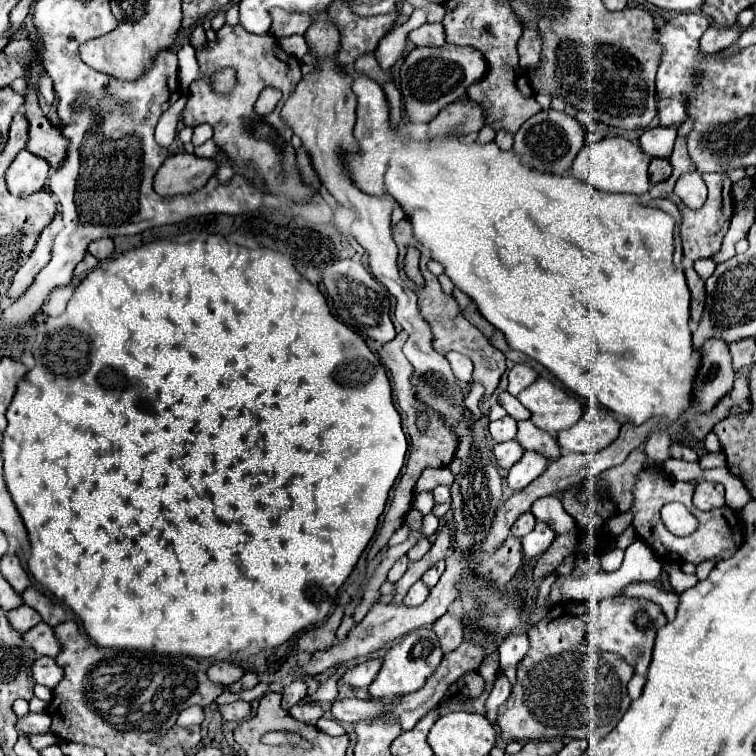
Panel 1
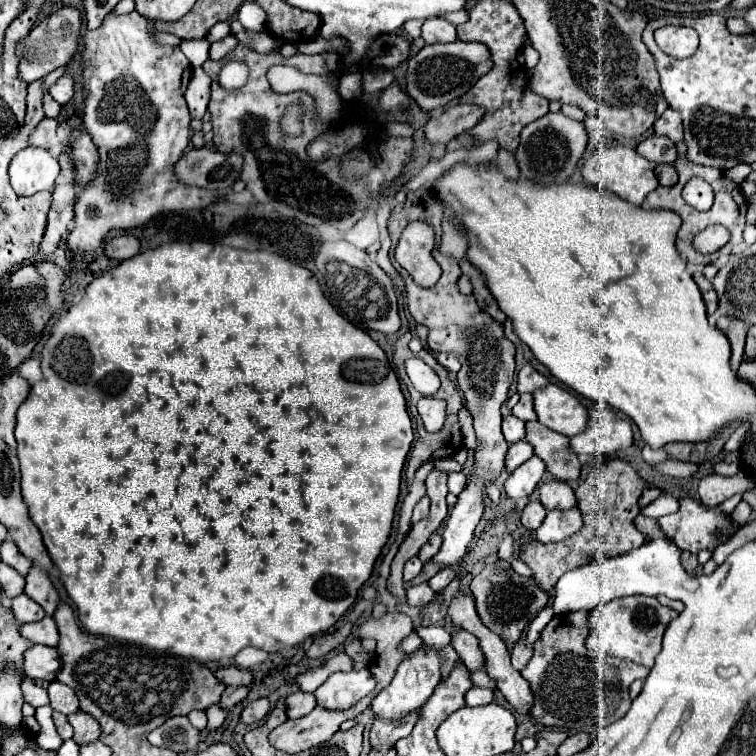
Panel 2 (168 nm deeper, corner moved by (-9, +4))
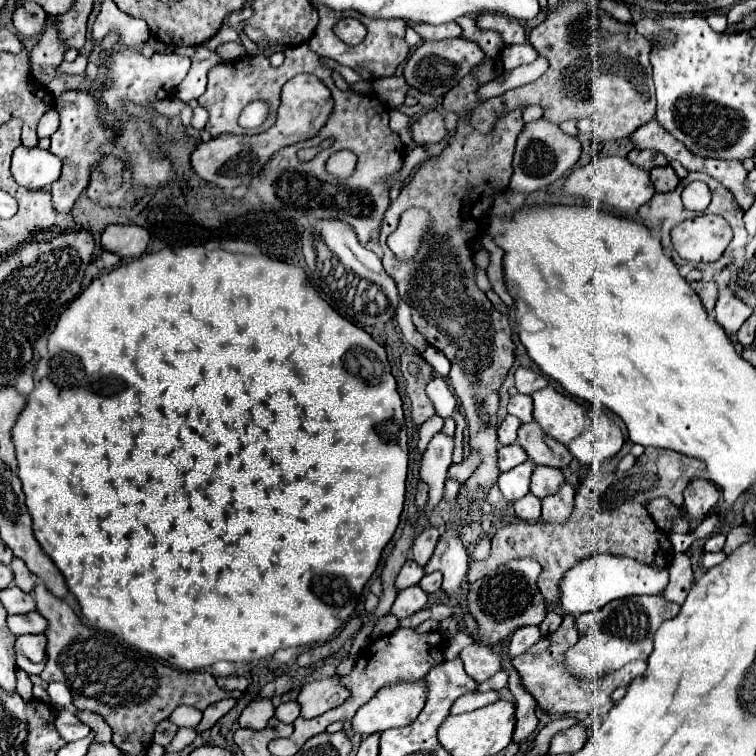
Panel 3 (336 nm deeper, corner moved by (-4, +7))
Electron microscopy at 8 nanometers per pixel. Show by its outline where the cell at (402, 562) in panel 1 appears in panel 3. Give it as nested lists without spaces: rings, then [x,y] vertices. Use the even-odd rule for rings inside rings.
[[[406,560],[406,564],[402,566],[398,578],[396,578],[396,588],[408,588],[412,584],[418,584],[418,580],[424,576],[424,568],[418,566],[414,560]]]

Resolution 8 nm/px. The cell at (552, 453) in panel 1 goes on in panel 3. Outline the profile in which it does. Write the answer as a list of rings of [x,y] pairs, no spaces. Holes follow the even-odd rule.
[[[534,420],[518,428],[518,444],[526,450],[534,464],[562,470],[572,462],[572,454],[568,452],[568,448],[550,438]]]

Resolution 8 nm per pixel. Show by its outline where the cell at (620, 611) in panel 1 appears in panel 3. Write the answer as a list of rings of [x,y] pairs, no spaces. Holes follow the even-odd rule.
[[[630,596],[608,602],[596,612],[586,612],[576,618],[580,632],[578,644],[566,652],[566,668],[580,678],[594,678],[606,672],[618,670],[632,660],[648,660],[652,652],[652,640],[658,626],[674,618],[680,606],[666,602],[662,596]]]

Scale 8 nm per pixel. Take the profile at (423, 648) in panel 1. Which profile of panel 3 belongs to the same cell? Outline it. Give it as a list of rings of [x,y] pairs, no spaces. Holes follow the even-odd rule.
[[[400,680],[398,684],[390,684],[382,688],[370,702],[366,702],[352,718],[352,728],[360,732],[362,736],[374,734],[374,732],[384,732],[388,728],[400,728],[404,724],[410,724],[416,720],[416,716],[424,708],[424,700],[428,696],[428,686],[422,680]]]

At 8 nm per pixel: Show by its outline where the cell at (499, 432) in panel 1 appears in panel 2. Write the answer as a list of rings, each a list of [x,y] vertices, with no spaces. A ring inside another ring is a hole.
[[[515,415],[503,417],[503,435],[507,439],[507,443],[517,443],[525,437],[525,421],[517,419]]]

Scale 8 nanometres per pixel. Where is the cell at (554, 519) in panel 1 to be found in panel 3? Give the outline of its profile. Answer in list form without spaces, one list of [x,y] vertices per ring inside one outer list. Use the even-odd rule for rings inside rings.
[[[536,466],[530,482],[530,492],[542,500],[558,492],[560,484],[564,484],[564,474],[560,470],[548,466]]]

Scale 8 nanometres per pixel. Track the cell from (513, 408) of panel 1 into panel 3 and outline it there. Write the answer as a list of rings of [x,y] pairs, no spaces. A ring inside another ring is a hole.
[[[516,394],[508,402],[508,414],[520,418],[520,422],[532,420],[532,398],[526,394]]]

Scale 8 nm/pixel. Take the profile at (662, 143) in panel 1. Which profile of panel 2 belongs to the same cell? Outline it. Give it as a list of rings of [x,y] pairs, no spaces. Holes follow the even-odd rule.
[[[651,135],[645,141],[641,141],[637,145],[637,153],[645,159],[649,159],[651,163],[659,165],[659,163],[673,163],[677,159],[677,151],[675,151],[675,143],[667,137],[657,137]]]

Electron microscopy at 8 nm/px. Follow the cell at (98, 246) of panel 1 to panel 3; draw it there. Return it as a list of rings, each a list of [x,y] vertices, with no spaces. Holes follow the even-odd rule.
[[[112,224],[102,232],[100,244],[102,250],[108,250],[120,258],[136,258],[146,250],[148,240],[150,234],[146,228]]]

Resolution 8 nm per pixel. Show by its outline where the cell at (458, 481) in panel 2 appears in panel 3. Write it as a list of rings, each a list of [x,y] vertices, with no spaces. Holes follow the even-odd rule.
[[[468,456],[466,460],[462,460],[460,464],[452,464],[450,466],[450,470],[448,470],[448,478],[452,478],[452,480],[456,480],[456,482],[464,482],[468,476],[470,476],[470,472],[474,472],[474,468],[476,468],[476,456]]]

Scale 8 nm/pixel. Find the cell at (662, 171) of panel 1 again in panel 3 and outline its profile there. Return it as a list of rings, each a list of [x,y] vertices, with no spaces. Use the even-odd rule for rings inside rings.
[[[658,166],[658,168],[652,168],[650,172],[650,178],[652,178],[652,184],[656,188],[656,192],[670,192],[678,186],[678,176],[676,172],[670,168],[670,166]]]

